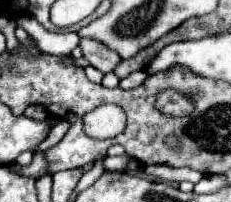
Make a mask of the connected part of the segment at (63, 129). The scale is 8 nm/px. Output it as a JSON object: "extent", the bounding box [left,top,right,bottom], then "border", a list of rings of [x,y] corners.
{"extent":[36,119,71,152],"border":[[[66,119],[59,121],[61,122],[57,123],[54,127],[51,128],[47,138],[38,145],[36,151],[45,152],[62,140],[71,124],[66,122]]]}

